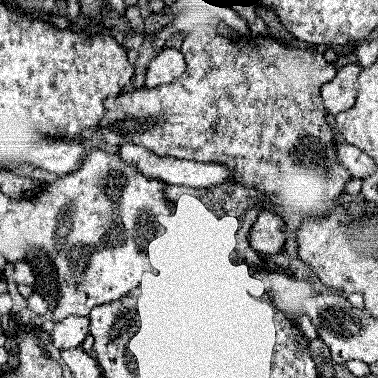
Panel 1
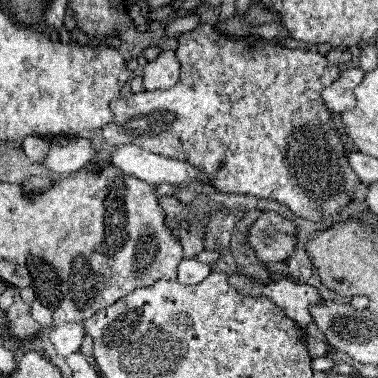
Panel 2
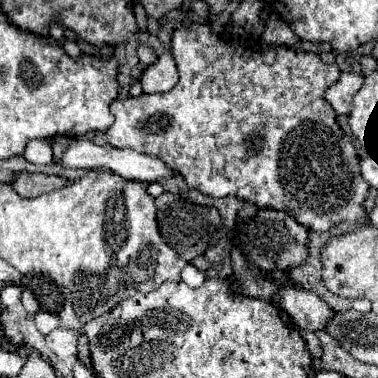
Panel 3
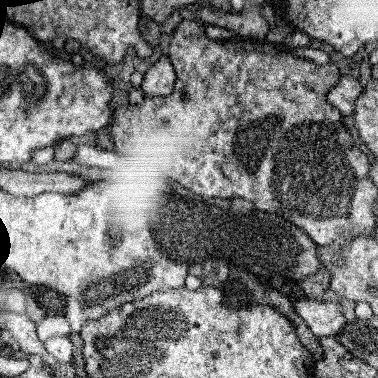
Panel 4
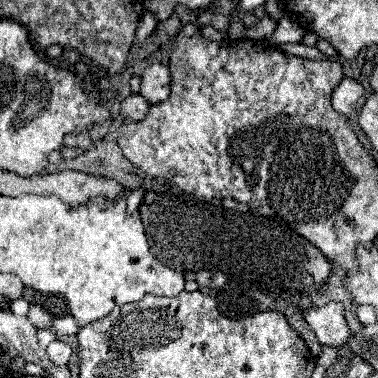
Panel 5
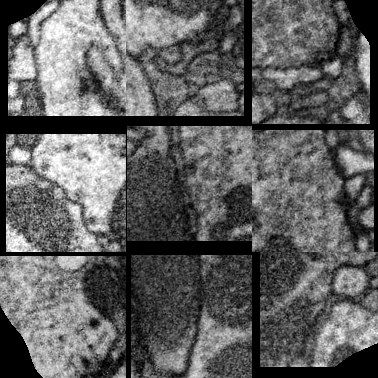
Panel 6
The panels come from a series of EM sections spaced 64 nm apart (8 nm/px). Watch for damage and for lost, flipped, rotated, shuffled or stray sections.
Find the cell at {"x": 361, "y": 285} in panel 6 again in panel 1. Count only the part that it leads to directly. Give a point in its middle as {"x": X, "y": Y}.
{"x": 339, "y": 96}

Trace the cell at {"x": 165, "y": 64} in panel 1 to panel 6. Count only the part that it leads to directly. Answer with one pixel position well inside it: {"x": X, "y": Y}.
{"x": 257, "y": 108}

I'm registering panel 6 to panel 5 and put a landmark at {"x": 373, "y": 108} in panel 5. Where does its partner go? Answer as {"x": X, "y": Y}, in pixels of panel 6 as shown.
{"x": 352, "y": 304}

